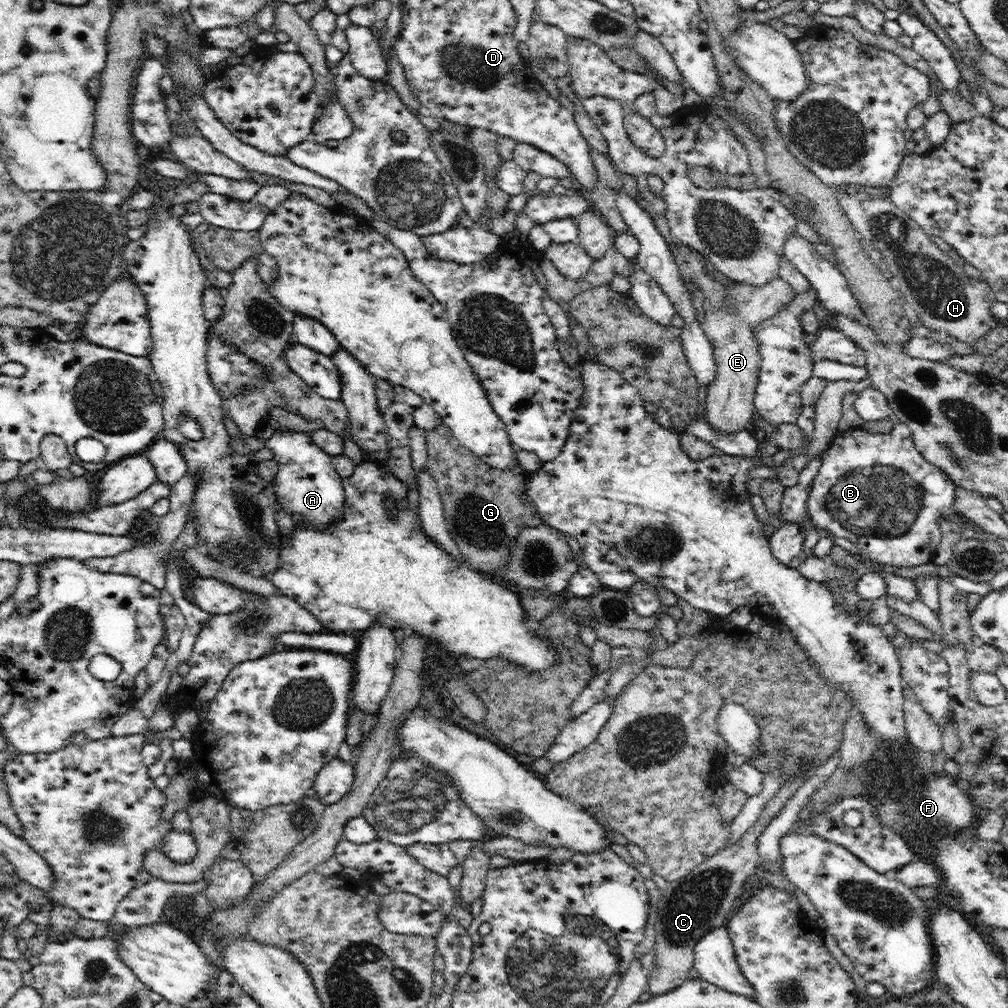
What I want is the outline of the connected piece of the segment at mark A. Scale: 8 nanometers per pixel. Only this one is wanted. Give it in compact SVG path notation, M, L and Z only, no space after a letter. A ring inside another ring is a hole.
M290 430L275 431L274 435L266 440L266 448L274 453L272 459L278 463L278 474L274 478L274 492L280 510L292 514L300 524L314 524L316 528L326 528L332 520L340 520L344 515L345 488L338 471L334 468L331 456L326 454L311 440L311 434L306 432L291 432Z

